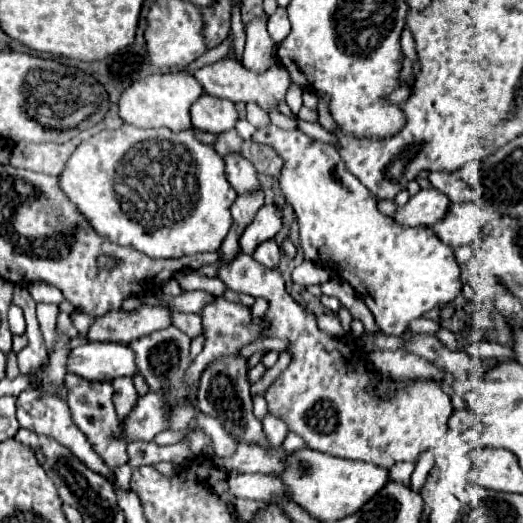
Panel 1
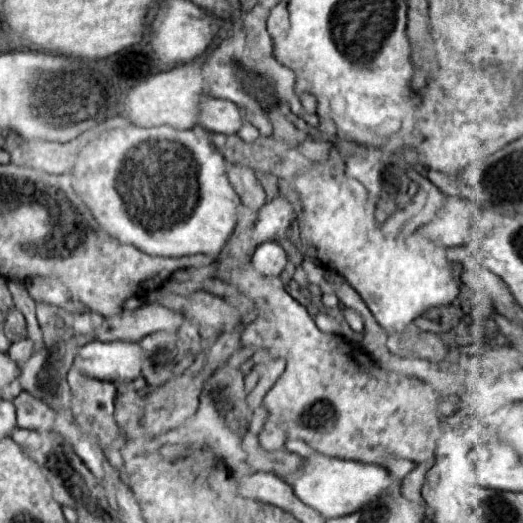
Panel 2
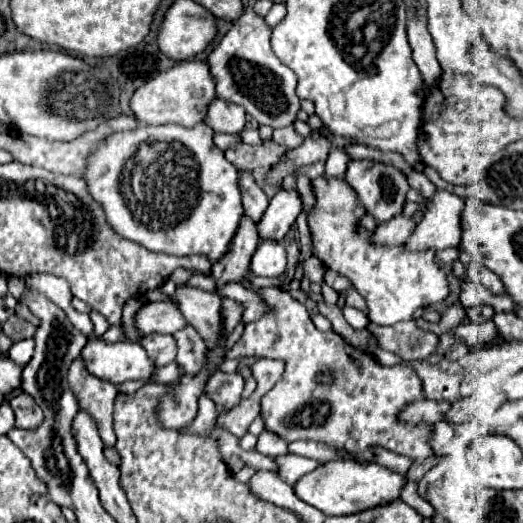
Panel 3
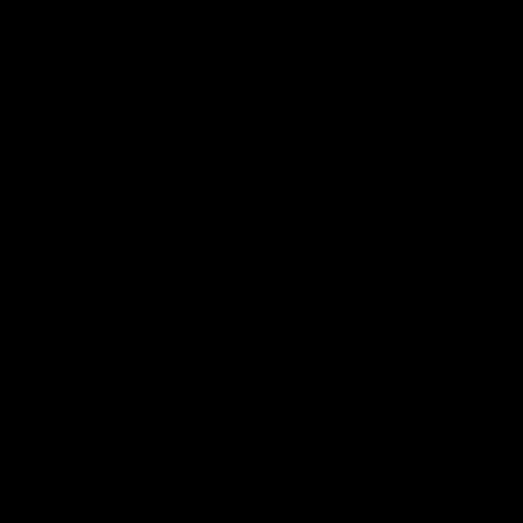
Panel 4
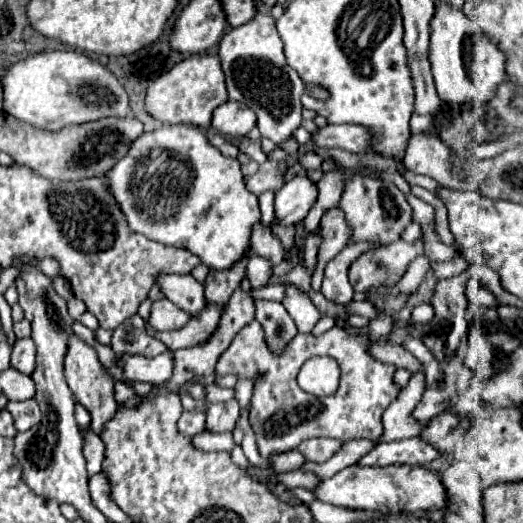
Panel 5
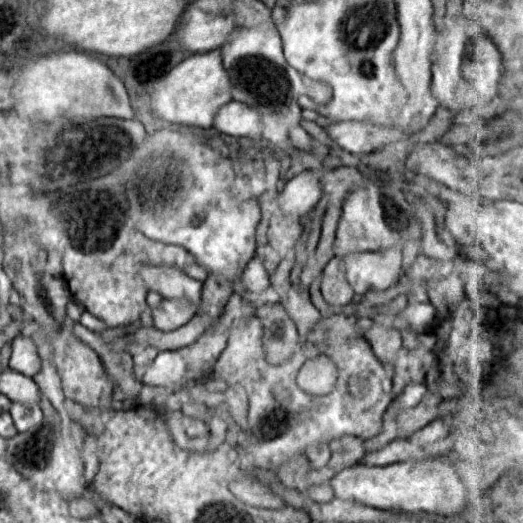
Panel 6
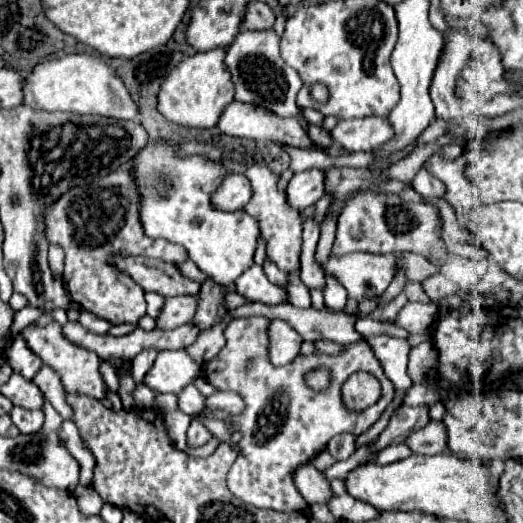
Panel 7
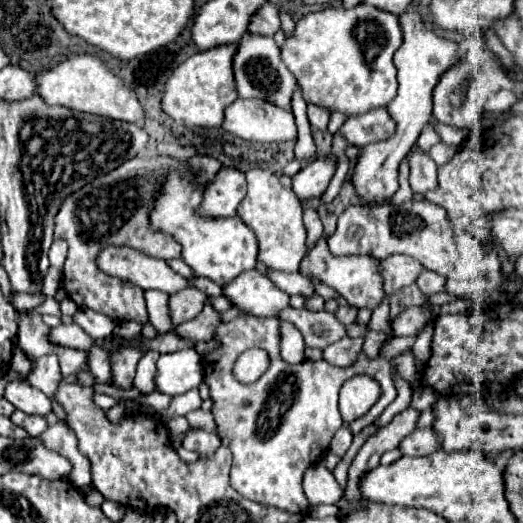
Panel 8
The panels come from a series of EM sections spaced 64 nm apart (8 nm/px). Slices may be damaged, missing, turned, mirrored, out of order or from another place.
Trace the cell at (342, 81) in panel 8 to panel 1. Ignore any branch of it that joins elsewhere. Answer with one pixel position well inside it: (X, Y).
(345, 41)

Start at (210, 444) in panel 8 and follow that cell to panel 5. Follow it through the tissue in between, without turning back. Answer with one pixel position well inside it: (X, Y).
(191, 423)

